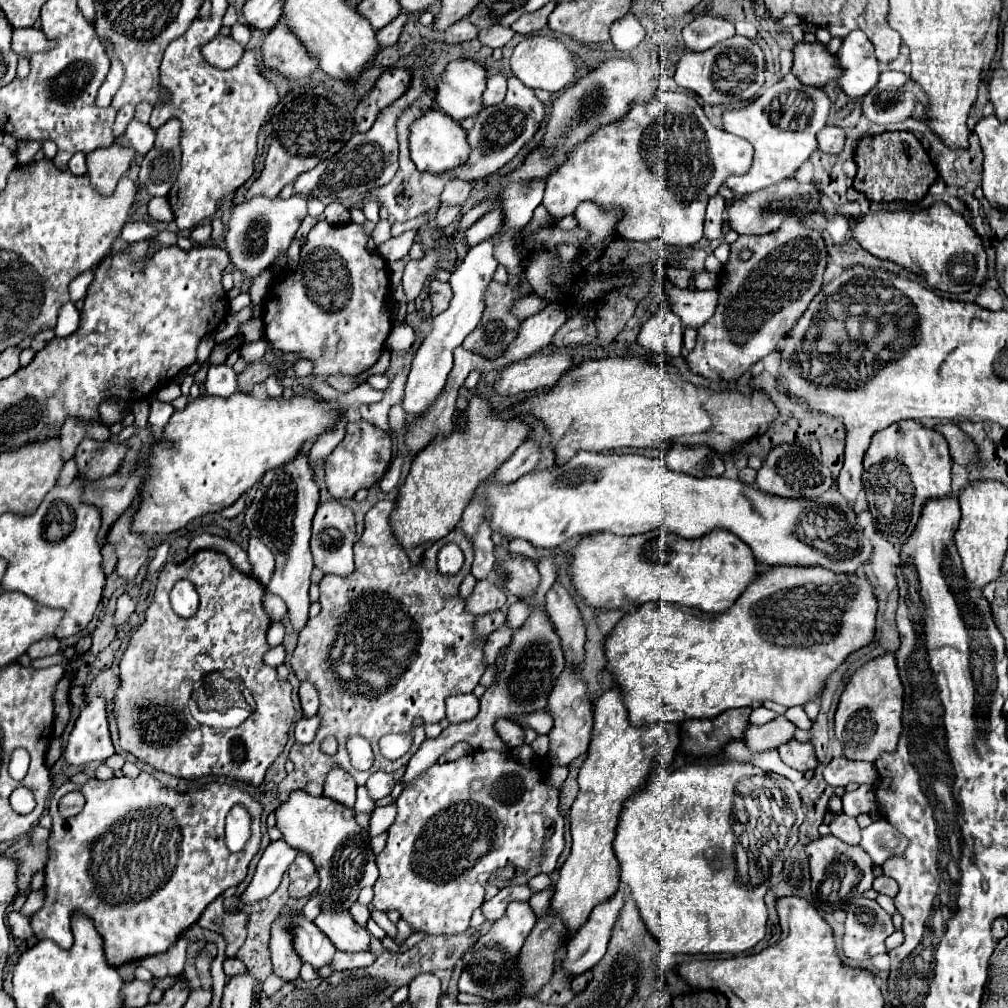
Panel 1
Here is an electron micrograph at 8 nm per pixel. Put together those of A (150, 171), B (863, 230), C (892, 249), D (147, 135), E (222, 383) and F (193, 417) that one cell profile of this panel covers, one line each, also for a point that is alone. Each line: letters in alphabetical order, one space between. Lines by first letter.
A
B C
D
E
F

